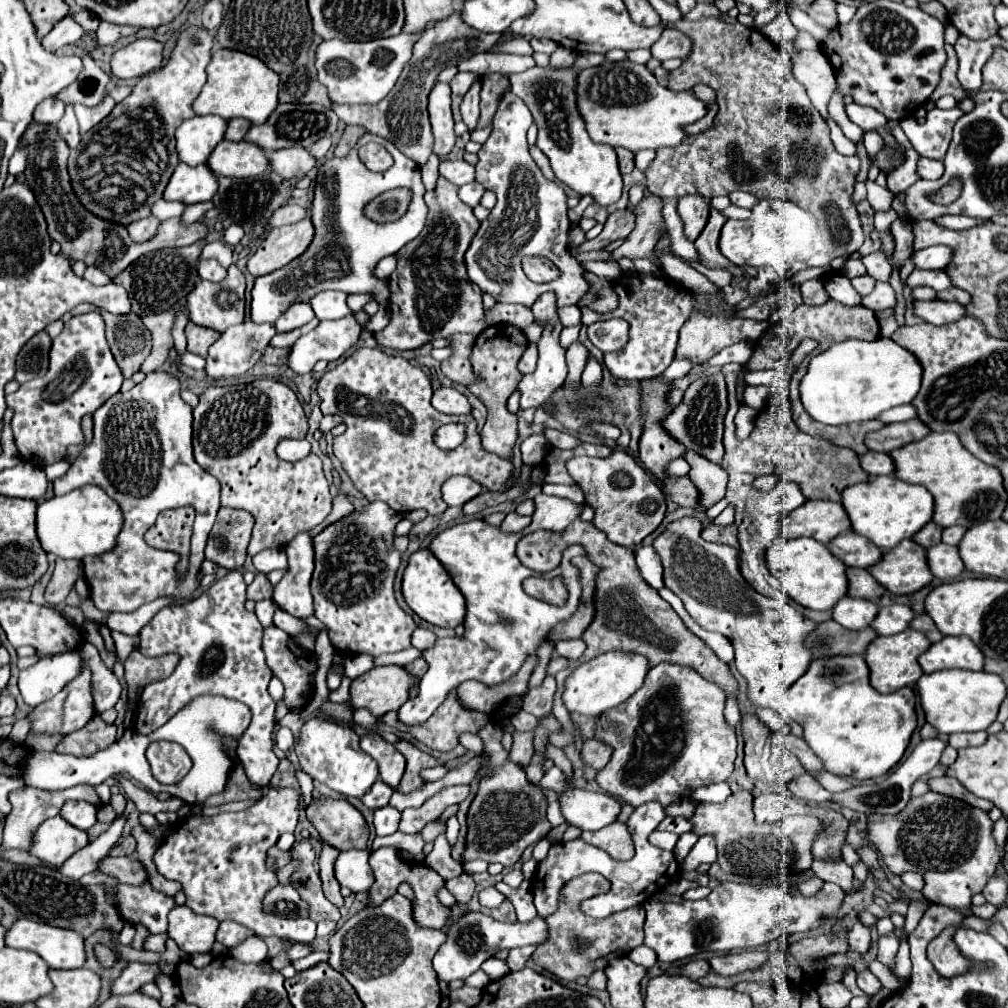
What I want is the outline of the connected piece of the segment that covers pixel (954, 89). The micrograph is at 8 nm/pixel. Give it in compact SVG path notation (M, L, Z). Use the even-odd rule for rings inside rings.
M946 45L946 53L948 53L948 61L942 69L942 79L938 83L938 87L932 93L932 101L938 101L942 95L952 95L956 97L956 101L962 101L966 97L966 91L960 87L958 79L956 79L956 71L958 71L958 57L954 53L954 47Z

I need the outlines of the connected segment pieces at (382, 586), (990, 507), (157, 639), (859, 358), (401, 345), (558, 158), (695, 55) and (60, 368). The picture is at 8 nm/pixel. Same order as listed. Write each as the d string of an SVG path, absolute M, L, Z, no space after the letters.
M374 501L364 511L356 511L338 523L326 527L320 535L314 537L316 549L316 569L312 577L312 595L314 595L314 613L328 627L328 637L332 647L340 655L382 655L394 653L410 647L410 635L416 629L412 617L400 609L394 599L394 575L400 565L400 553L392 547L392 531L402 515L394 513L386 503Z
M928 433L924 439L890 451L894 459L894 475L900 481L924 485L934 497L932 521L950 527L972 527L990 519L1000 519L1006 507L1006 491L1002 487L1000 471L982 463L968 449L962 447L956 433Z
M230 571L226 577L220 577L204 595L198 599L184 603L184 605L168 605L160 609L146 627L140 631L140 645L138 651L146 657L158 657L164 653L178 653L182 659L174 673L168 679L162 679L158 683L150 683L144 687L140 693L140 699L136 703L136 731L138 733L152 733L154 729L162 727L166 721L170 721L182 707L186 707L194 697L200 695L224 695L228 699L242 701L244 705L250 707L252 714L250 726L246 733L242 735L242 767L246 771L246 777L252 785L266 789L270 785L270 779L278 767L278 759L272 751L272 731L274 731L274 699L268 693L268 683L270 683L270 667L266 665L266 657L262 653L262 625L256 619L254 613L246 611L246 581L242 573Z
M878 337L874 341L846 339L810 359L808 373L804 375L800 383L800 399L802 399L806 413L814 421L820 421L824 425L842 425L842 423L832 423L832 421L854 423L854 421L876 419L886 409L910 403L920 391L920 379L922 379L922 367L916 361L916 357L904 347L896 345L892 339L888 337Z
M444 177L438 179L436 189L424 195L428 205L426 229L398 251L398 267L390 275L390 323L374 333L378 345L410 351L420 349L434 339L452 337L454 333L482 333L488 321L482 309L482 293L468 283L464 253L480 227L472 209L458 199L458 187Z
M532 67L528 71L510 75L510 91L526 101L532 111L534 123L538 125L536 145L550 159L552 171L560 183L576 191L578 195L590 195L596 205L606 207L620 199L622 195L622 175L618 171L616 153L610 145L594 143L576 109L576 73L578 69L550 69L550 67Z
M714 17L700 21L678 21L674 23L674 29L692 39L692 51L678 69L668 73L666 87L682 91L684 85L704 83L716 91L720 109L714 125L708 131L686 137L682 145L656 149L654 161L644 171L650 193L662 199L680 199L694 193L714 199L720 195L730 195L732 191L748 191L760 199L790 199L820 221L828 255L814 255L814 267L828 267L832 263L830 259L856 253L864 243L864 235L850 195L854 191L860 161L858 157L844 157L834 151L828 125L812 107L806 89L792 77L788 53L778 51L774 43L756 29L748 29L740 23L726 23Z
M92 311L66 321L62 333L52 341L48 373L42 379L22 383L16 393L6 395L6 403L14 411L10 427L20 457L40 467L64 459L66 447L84 439L80 431L82 417L116 395L120 385L122 373L108 349L102 315Z

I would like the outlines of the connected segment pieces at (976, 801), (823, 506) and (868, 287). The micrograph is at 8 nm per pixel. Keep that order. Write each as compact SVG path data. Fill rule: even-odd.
M952 777L928 779L928 787L930 787L930 791L934 791L934 793L942 793L942 795L948 795L948 797L954 797L954 799L960 799L960 801L966 801L968 805L980 807L980 809L984 809L984 811L990 811L990 809L994 807L992 801L974 797L972 793L968 793L968 791L966 791L956 779L952 779Z
M806 501L794 513L782 517L782 537L812 537L820 543L830 543L832 537L850 529L850 519L836 501Z
M866 275L866 277L856 277L856 279L852 279L852 285L854 285L854 289L864 297L864 295L868 295L868 293L872 291L874 279L872 279L870 275Z

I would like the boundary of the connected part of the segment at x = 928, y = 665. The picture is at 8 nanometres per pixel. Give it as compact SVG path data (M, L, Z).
M944 637L942 641L930 645L930 649L922 653L918 661L924 673L934 673L952 667L980 671L984 657L968 637Z

